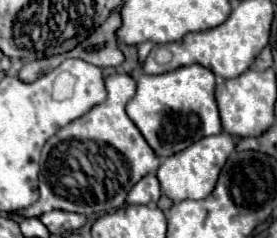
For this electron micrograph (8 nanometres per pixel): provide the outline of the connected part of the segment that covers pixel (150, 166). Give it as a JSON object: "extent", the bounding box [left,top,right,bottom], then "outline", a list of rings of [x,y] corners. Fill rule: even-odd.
{"extent":[16,74,160,216],"outline":[[[114,74],[106,78],[106,90],[108,96],[102,104],[62,126],[46,142],[40,160],[40,200],[16,214],[40,216],[50,210],[78,212],[84,216],[92,212],[108,214],[126,202],[130,188],[140,178],[156,172],[160,158],[126,114],[126,104],[136,94],[136,80],[128,74]],[[80,170],[84,172],[84,180],[74,178],[74,172]]]}

